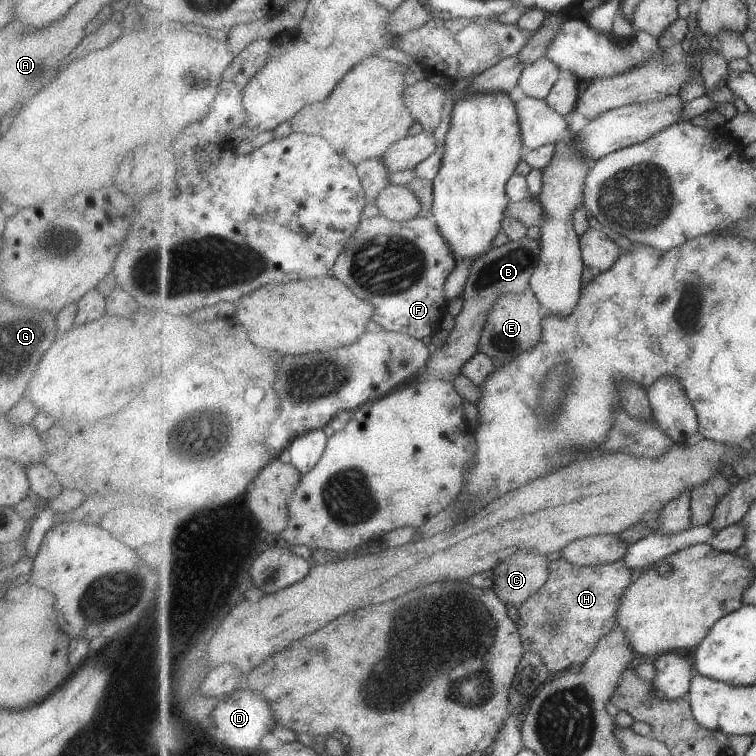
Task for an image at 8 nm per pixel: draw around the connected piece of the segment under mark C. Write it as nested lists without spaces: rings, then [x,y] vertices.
[[[523,550],[493,570],[493,589],[517,610],[547,582],[551,568],[545,554]]]

